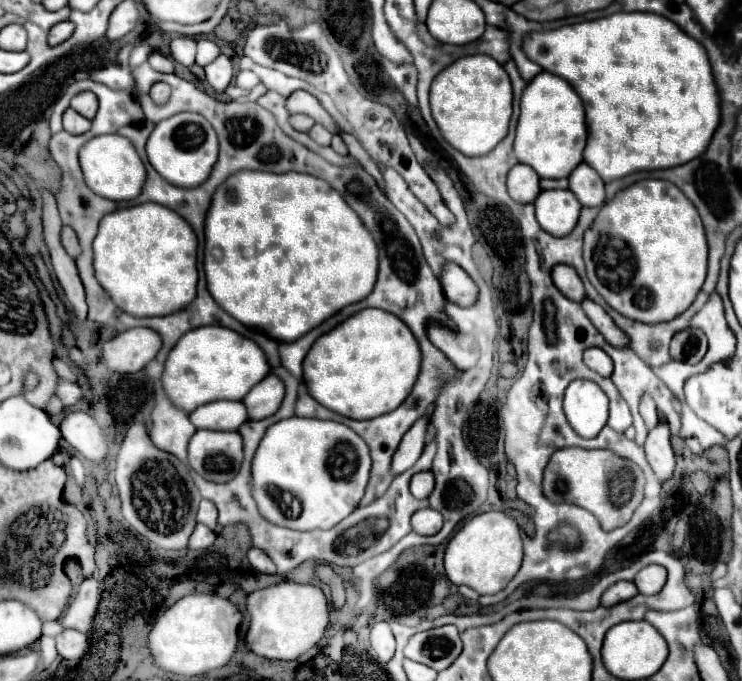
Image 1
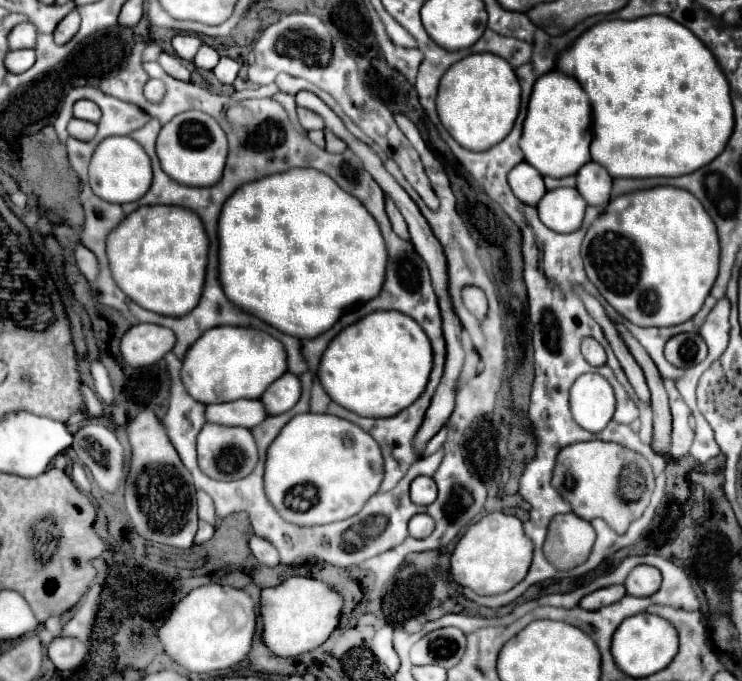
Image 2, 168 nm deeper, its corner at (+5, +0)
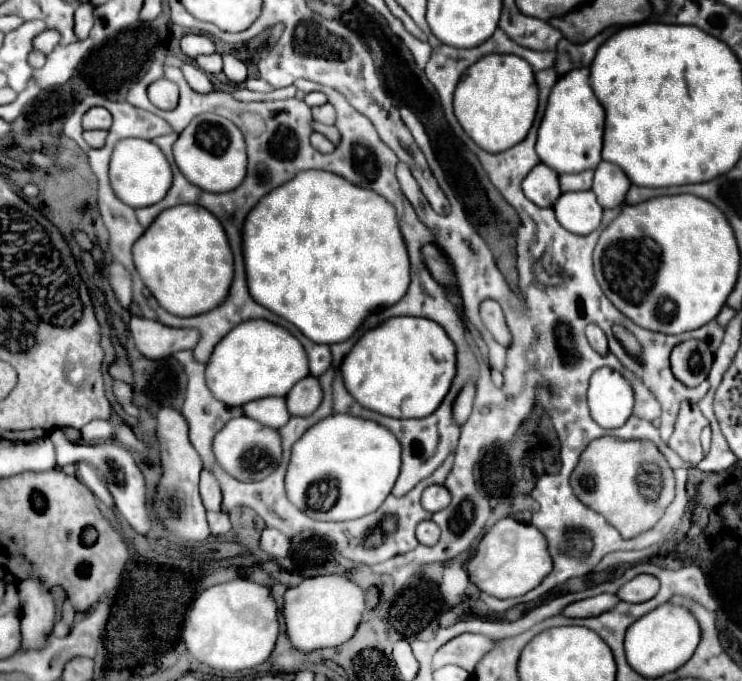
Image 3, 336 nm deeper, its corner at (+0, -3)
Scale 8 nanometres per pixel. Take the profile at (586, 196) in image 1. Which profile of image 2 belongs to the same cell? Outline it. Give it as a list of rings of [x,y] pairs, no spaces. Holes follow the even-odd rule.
[[[588,162],[578,170],[578,190],[586,198],[590,206],[604,206],[610,200],[610,190],[612,190],[612,176],[604,166],[598,162]]]

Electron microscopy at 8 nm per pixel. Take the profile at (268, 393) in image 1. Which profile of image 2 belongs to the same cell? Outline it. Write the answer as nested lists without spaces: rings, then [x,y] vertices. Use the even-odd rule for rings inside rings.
[[[286,372],[278,382],[270,386],[270,390],[266,390],[266,394],[262,396],[262,402],[266,402],[270,416],[284,414],[300,400],[300,394],[302,394],[302,386],[298,376]]]

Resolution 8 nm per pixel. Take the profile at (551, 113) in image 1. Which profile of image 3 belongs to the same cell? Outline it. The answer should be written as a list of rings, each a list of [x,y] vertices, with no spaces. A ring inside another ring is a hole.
[[[579,67],[559,77],[549,93],[547,107],[537,131],[535,151],[541,163],[551,167],[559,175],[581,173],[583,169],[595,169],[601,163],[603,121],[605,121],[605,111],[589,85],[589,69]]]

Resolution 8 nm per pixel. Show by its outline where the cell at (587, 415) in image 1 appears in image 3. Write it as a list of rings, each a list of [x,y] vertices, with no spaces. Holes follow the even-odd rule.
[[[603,367],[591,375],[587,405],[599,427],[621,427],[633,409],[633,389],[617,371]]]

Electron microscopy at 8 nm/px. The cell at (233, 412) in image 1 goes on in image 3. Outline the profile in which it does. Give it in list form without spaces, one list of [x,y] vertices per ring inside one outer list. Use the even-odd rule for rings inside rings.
[[[263,397],[259,401],[249,401],[241,407],[245,417],[251,417],[259,421],[261,425],[267,425],[271,429],[279,429],[289,421],[289,411],[285,407],[283,397]]]

